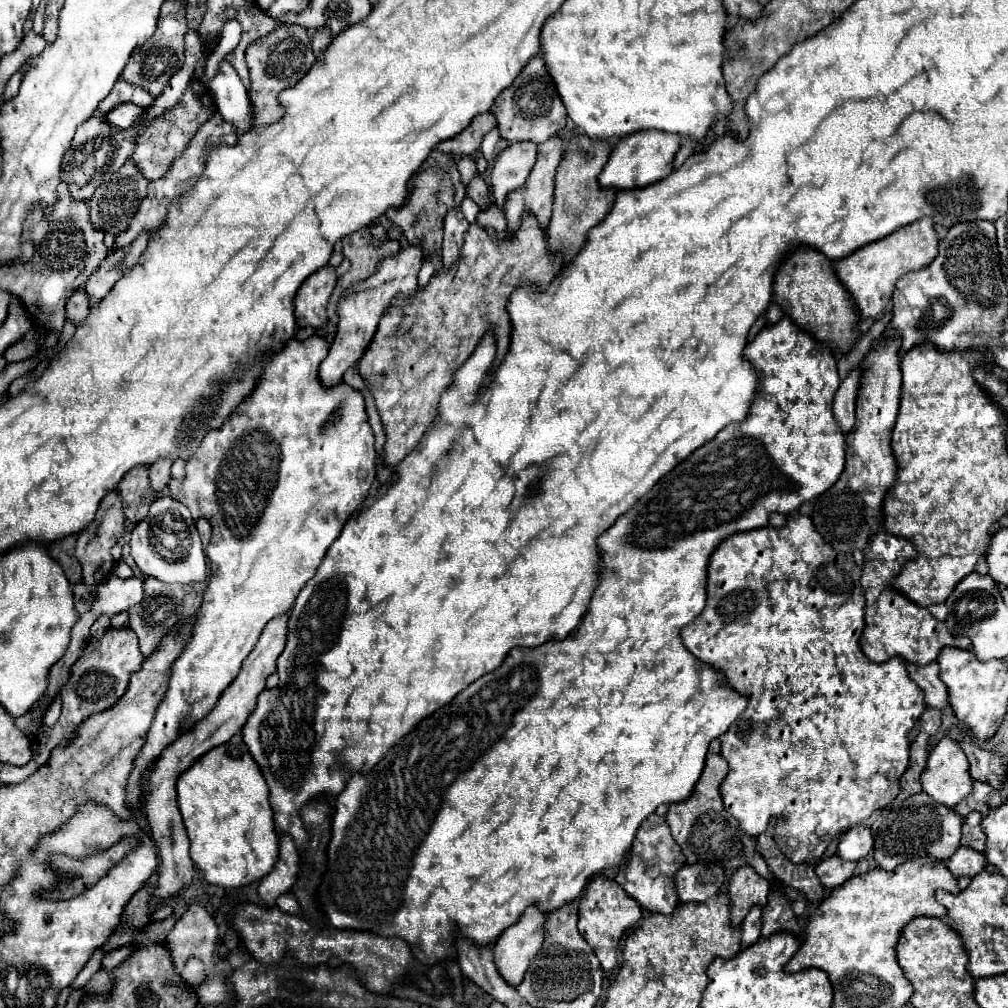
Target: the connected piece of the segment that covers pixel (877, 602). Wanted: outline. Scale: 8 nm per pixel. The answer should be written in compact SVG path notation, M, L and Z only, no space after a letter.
M890 532L874 534L874 542L864 550L864 570L862 570L862 588L866 596L866 628L862 632L860 646L872 662L886 662L892 656L902 656L906 662L926 666L934 662L944 646L970 648L970 638L952 636L944 622L936 620L928 608L912 602L908 596L898 592L892 586L892 580L898 576L902 566L918 556L914 542Z

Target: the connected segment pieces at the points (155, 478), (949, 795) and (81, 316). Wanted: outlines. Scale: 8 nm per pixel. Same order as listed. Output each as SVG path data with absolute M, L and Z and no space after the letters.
M160 458L158 462L154 462L150 466L150 484L156 492L166 488L166 484L170 480L170 466L172 466L172 462L166 458Z
M942 738L932 748L920 782L928 796L948 808L970 796L974 778L970 776L968 756L956 740Z
M78 288L66 302L66 320L74 326L82 326L86 316L90 314L90 298L84 288Z

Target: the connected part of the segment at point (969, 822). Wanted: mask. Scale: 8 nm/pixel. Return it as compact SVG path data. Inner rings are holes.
M972 812L966 820L964 820L964 826L962 826L962 844L964 846L970 846L978 852L984 852L986 848L986 836L982 832L982 814L980 812Z

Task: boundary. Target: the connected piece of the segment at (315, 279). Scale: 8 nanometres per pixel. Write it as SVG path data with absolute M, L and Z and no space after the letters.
M324 266L304 280L294 300L294 306L296 306L294 316L300 328L302 326L322 328L324 324L328 324L326 306L328 306L334 286L336 286L334 266Z

